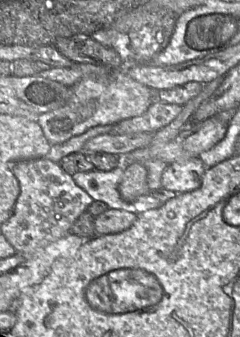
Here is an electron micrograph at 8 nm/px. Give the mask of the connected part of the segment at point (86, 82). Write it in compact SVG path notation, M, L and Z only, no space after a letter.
M114 69L107 76L81 79L71 87L71 97L64 106L38 115L37 122L51 145L62 144L70 138L80 135L95 126L115 125L124 119L144 114L156 99L156 92L159 91L153 91L146 85L134 80L125 73L125 70Z

